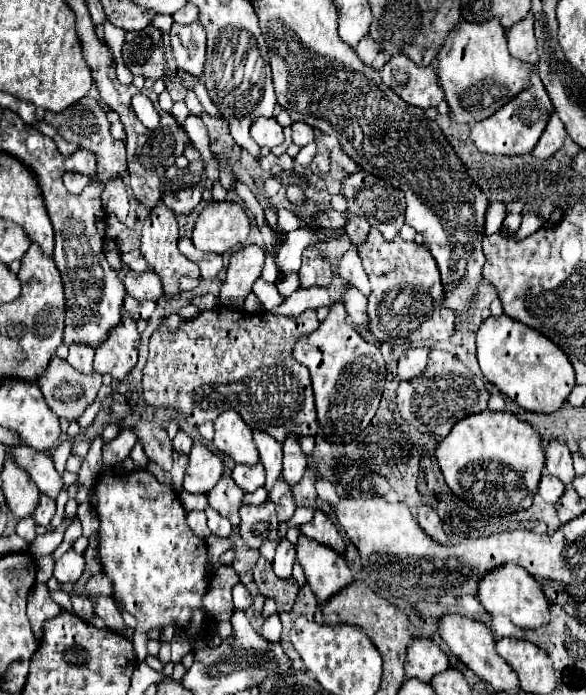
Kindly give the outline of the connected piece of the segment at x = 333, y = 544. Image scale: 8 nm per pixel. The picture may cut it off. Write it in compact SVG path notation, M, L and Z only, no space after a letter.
M314 511L314 519L306 525L300 525L300 535L314 539L322 545L328 545L336 553L344 553L344 541L342 541L340 531L322 511Z

